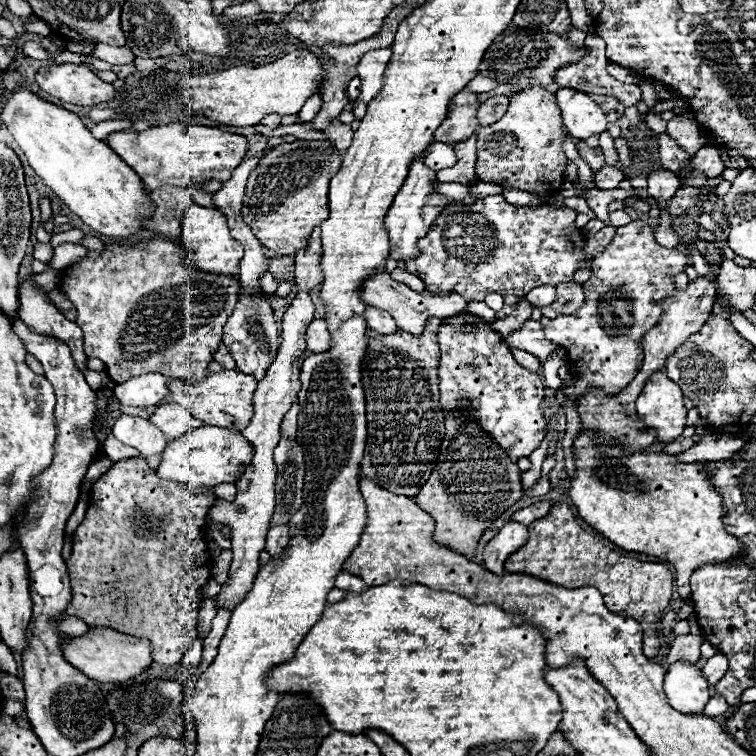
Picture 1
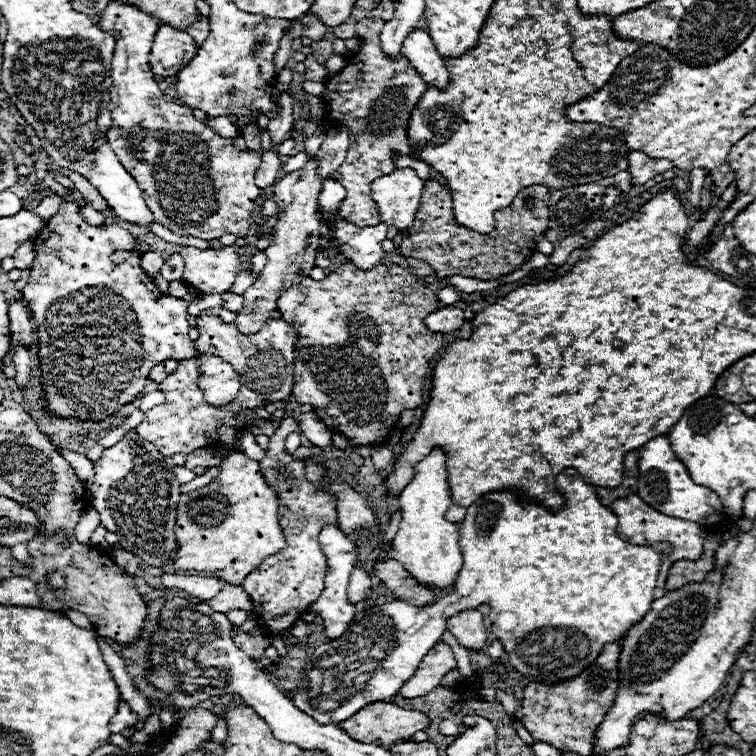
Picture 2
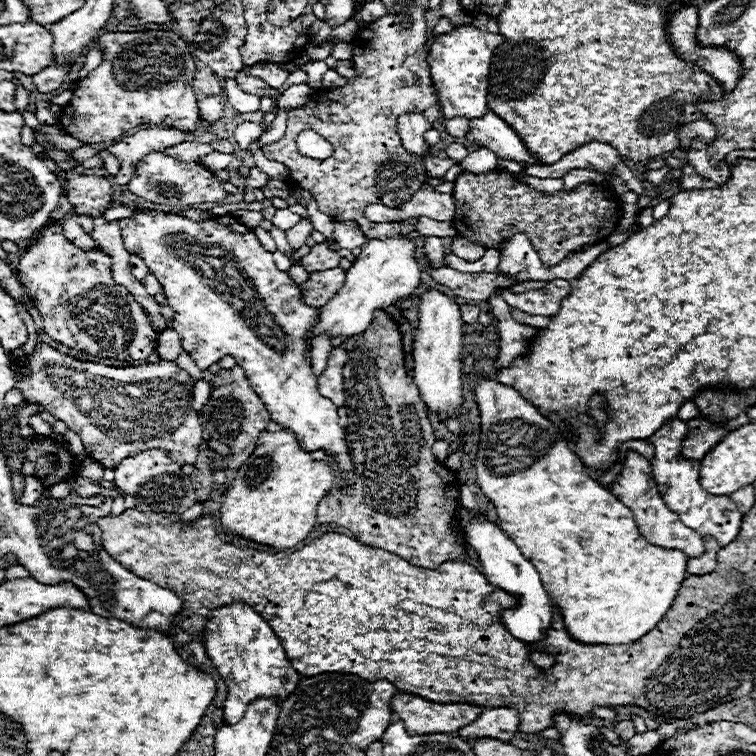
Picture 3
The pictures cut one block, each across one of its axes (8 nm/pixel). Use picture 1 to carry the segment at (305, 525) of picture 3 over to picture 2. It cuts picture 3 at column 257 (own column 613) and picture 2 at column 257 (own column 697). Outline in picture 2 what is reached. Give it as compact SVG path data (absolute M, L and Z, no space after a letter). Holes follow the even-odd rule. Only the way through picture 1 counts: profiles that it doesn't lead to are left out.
M232 452L222 460L222 470L208 486L180 494L176 538L180 550L174 554L176 570L214 572L220 580L240 586L264 558L286 548L286 538L278 524L278 492L266 482L260 464L242 452Z

